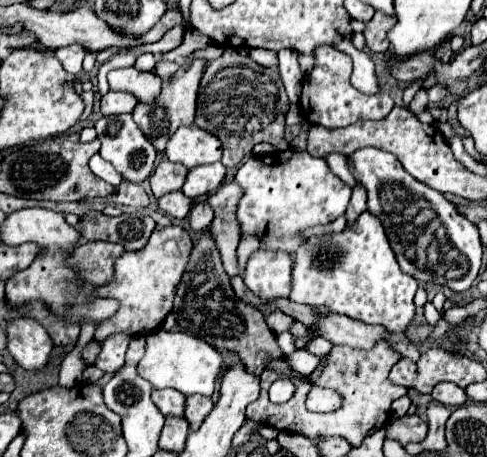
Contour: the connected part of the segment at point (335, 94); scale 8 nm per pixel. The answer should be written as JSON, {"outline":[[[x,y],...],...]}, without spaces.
{"outline":[[[317,47],[315,49],[315,67],[303,79],[301,91],[301,111],[303,117],[313,125],[323,125],[327,129],[347,127],[361,119],[383,119],[393,109],[393,99],[389,95],[373,95],[367,97],[351,85],[351,57],[337,51],[335,47]]]}

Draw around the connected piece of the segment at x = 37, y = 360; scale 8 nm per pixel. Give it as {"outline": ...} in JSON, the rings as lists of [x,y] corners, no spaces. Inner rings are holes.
{"outline":[[[21,317],[9,325],[7,337],[7,351],[13,355],[17,365],[27,371],[41,371],[47,367],[53,343],[41,323]]]}

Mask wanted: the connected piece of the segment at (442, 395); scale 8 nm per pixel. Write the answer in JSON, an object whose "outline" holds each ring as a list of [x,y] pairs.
{"outline":[[[439,383],[433,389],[431,397],[447,407],[459,407],[459,405],[467,403],[467,393],[461,387],[457,387],[455,383]]]}

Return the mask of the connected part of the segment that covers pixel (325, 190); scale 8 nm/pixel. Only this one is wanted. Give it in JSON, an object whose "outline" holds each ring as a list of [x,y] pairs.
{"outline":[[[289,149],[283,155],[265,155],[265,157],[249,157],[237,171],[235,183],[243,189],[237,207],[237,223],[241,235],[253,235],[259,239],[263,249],[269,251],[285,251],[295,255],[295,251],[307,241],[301,233],[315,227],[325,225],[341,217],[347,209],[351,187],[347,187],[329,167],[323,157],[313,157],[307,151],[293,151]]]}

